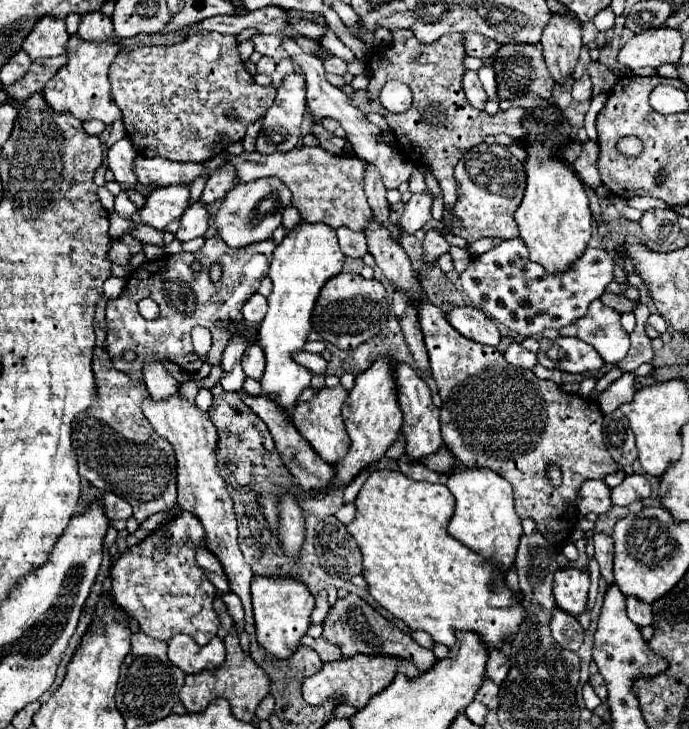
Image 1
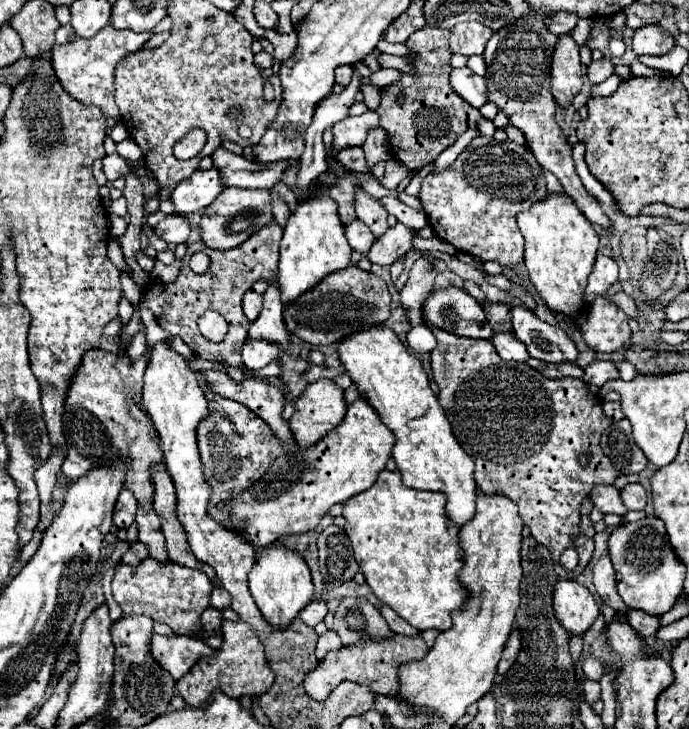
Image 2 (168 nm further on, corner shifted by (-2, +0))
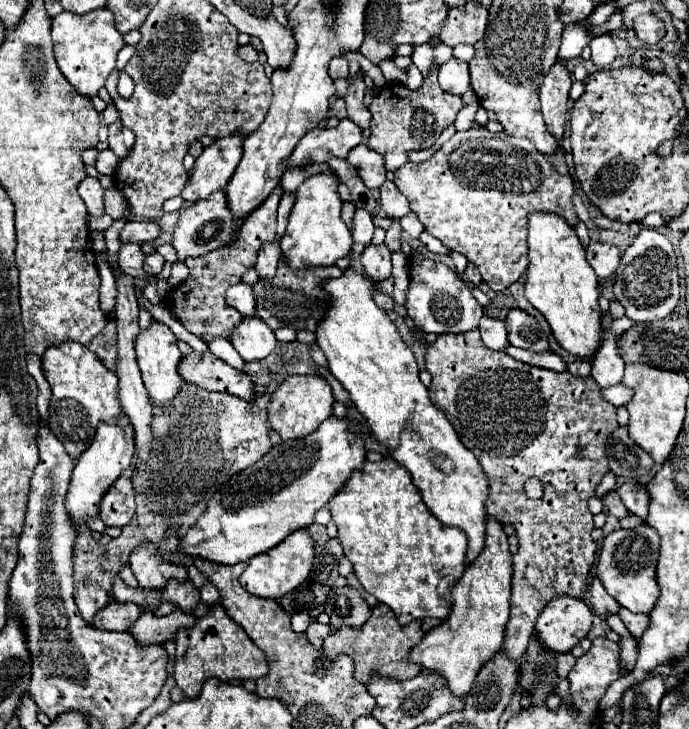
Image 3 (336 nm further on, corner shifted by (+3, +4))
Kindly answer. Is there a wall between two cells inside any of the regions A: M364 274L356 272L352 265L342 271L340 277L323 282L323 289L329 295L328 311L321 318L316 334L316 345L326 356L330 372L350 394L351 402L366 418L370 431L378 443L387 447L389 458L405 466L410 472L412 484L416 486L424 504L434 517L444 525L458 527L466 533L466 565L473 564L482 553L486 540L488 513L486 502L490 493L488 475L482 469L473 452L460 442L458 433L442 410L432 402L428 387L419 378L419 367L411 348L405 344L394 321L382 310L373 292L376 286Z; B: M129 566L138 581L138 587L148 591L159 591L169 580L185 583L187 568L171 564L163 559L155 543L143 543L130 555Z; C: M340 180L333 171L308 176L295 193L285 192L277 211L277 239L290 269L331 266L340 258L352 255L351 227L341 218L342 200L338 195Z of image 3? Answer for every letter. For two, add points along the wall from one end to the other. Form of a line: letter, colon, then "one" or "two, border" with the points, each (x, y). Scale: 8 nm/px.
A: one
B: one
C: two, border (295, 193), (289, 216), (281, 239)

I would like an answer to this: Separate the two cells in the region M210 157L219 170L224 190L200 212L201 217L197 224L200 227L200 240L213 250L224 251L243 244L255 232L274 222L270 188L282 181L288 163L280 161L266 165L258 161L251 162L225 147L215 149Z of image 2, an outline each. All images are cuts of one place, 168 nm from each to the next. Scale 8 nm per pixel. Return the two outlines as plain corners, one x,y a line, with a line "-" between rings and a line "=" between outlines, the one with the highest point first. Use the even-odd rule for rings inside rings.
225,147
215,149
210,156
217,167
223,187
243,189
267,189
275,187
282,181
282,175
288,163
286,161
269,163
269,165
251,162
243,155
233,154
=
224,187
221,194
200,212
201,217
197,222
200,227
200,240
207,247
220,251
243,244
255,232
274,222
271,199
271,191
267,189

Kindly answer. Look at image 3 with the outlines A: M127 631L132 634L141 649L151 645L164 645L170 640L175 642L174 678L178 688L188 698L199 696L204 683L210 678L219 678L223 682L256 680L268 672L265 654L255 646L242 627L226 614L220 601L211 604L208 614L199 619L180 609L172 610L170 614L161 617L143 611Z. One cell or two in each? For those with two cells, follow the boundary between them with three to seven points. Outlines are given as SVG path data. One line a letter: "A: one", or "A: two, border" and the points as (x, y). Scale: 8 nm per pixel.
A: two, border (196, 618), (195, 622), (191, 625), (181, 626), (175, 632), (173, 640)

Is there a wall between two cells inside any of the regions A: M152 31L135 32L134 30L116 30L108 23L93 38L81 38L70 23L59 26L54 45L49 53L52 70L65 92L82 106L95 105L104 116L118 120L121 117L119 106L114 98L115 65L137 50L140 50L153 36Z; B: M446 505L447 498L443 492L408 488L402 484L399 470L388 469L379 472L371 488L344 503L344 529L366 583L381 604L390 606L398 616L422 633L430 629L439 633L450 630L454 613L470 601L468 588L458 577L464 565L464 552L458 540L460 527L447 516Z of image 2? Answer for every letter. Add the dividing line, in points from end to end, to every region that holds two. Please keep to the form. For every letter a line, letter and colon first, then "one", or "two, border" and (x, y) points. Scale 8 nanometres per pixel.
A: one
B: one

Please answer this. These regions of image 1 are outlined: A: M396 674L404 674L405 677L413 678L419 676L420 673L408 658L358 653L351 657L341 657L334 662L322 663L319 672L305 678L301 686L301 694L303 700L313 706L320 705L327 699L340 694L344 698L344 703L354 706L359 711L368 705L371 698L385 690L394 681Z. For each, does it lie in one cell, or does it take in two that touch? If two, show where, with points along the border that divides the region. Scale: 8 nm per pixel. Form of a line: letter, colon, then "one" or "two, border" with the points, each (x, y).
A: one

